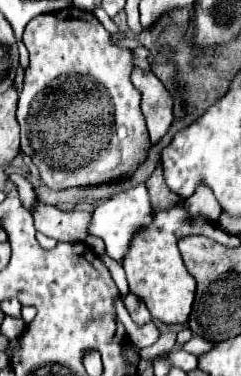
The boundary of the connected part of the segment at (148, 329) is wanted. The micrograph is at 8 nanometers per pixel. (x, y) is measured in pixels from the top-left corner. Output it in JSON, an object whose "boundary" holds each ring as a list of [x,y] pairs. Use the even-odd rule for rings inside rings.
{"boundary":[[[120,296],[116,298],[114,304],[116,304],[118,320],[124,325],[127,336],[136,348],[143,349],[152,346],[156,340],[158,340],[160,332],[158,332],[158,328],[153,324],[153,321],[150,321],[143,326],[138,326],[138,324],[134,324],[130,315],[126,312],[124,304],[120,304]]]}

